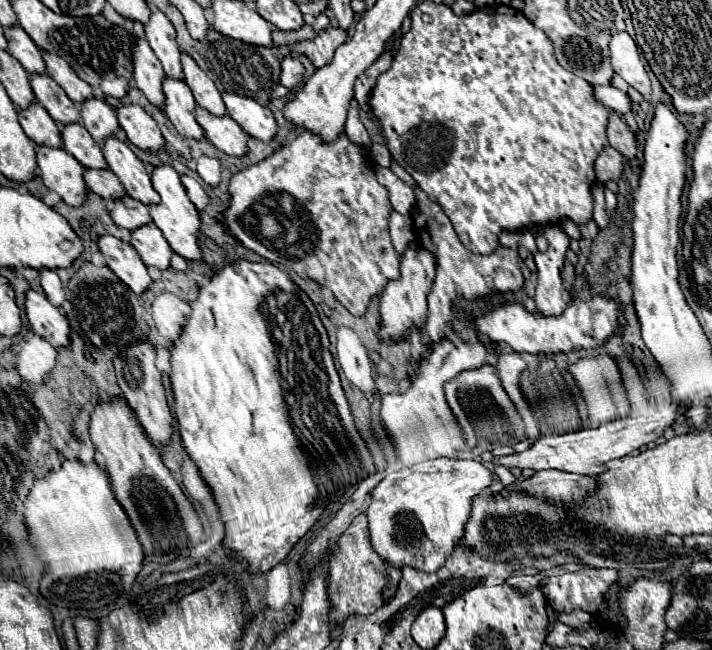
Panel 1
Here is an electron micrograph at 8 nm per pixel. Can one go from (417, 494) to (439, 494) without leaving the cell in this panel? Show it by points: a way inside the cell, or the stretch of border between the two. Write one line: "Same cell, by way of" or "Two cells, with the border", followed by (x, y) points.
Same cell, by way of (428, 493)

